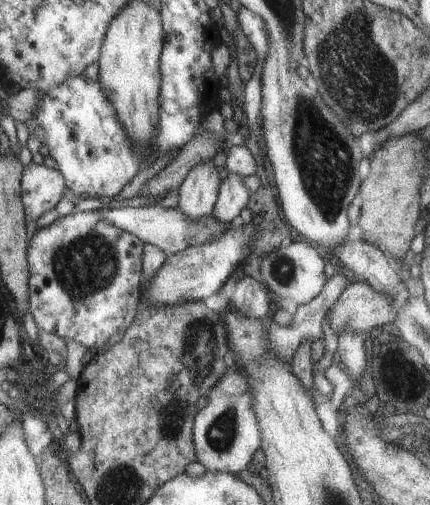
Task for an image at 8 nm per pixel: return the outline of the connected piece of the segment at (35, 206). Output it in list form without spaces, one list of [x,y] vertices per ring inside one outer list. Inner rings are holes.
[[[25,163],[23,199],[28,221],[38,220],[46,212],[54,210],[68,194],[66,177],[59,168],[54,170],[43,163]]]

